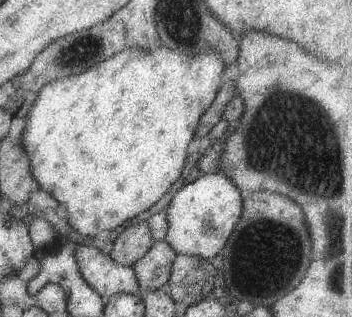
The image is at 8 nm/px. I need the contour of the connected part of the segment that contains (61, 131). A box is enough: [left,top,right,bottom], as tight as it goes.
[21,44,226,237]

